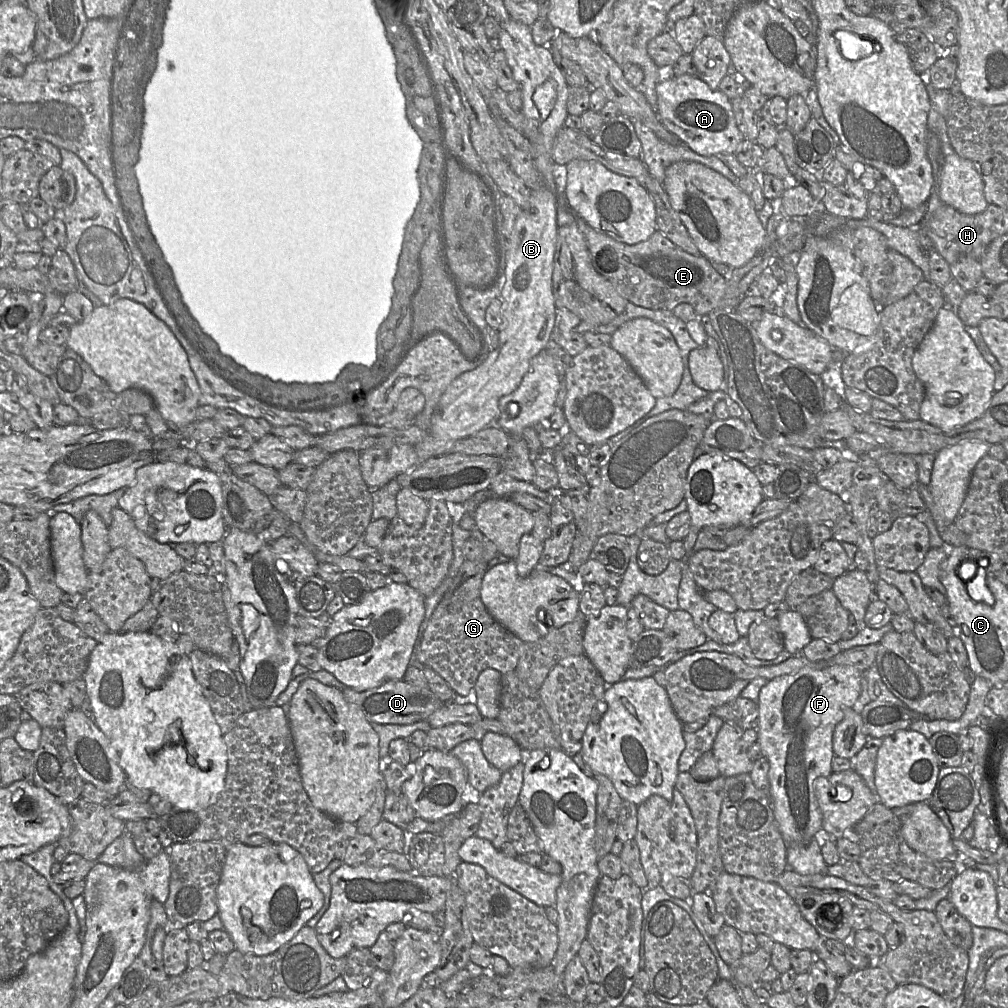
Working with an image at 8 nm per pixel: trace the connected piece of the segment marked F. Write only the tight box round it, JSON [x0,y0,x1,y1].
[757,665,862,845]

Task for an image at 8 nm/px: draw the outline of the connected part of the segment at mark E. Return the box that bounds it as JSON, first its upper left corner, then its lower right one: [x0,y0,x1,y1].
[576,217,743,316]

